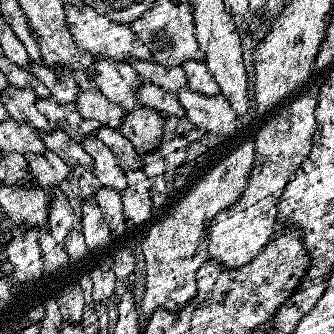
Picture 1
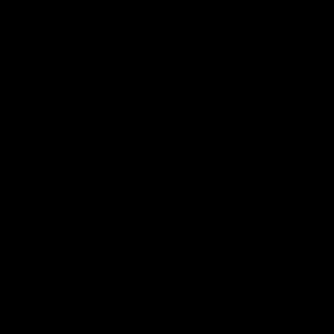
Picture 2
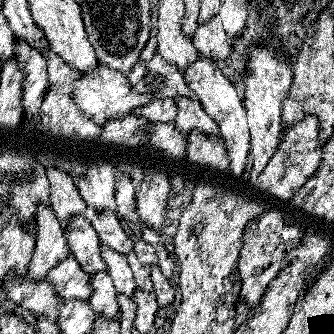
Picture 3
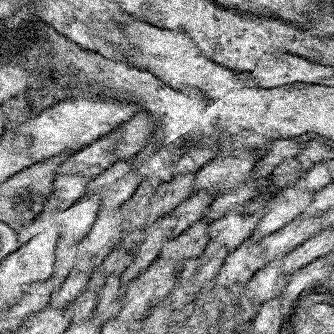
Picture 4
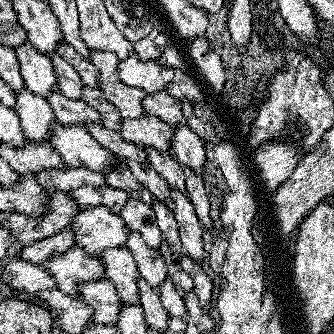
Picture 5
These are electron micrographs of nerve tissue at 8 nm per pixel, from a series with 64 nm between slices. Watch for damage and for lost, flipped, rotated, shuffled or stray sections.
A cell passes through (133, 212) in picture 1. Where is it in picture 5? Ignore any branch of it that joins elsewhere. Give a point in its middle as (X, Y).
(190, 228)

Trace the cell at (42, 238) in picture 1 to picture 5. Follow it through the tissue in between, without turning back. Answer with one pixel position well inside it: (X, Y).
(77, 271)

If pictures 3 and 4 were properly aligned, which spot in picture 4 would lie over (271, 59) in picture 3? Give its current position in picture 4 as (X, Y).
(36, 45)

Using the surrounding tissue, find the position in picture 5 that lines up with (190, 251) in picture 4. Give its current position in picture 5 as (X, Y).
(107, 173)

